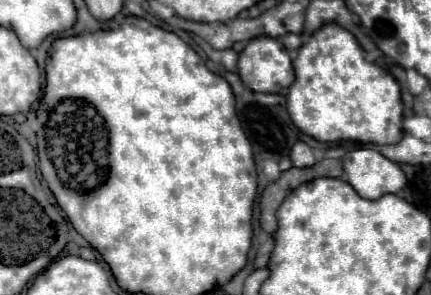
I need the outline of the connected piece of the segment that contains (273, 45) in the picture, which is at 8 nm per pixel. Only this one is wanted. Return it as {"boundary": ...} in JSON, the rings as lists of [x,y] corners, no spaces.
{"boundary":[[[268,35],[248,41],[238,59],[238,73],[244,85],[258,93],[282,93],[294,81],[288,51],[278,39]]]}

